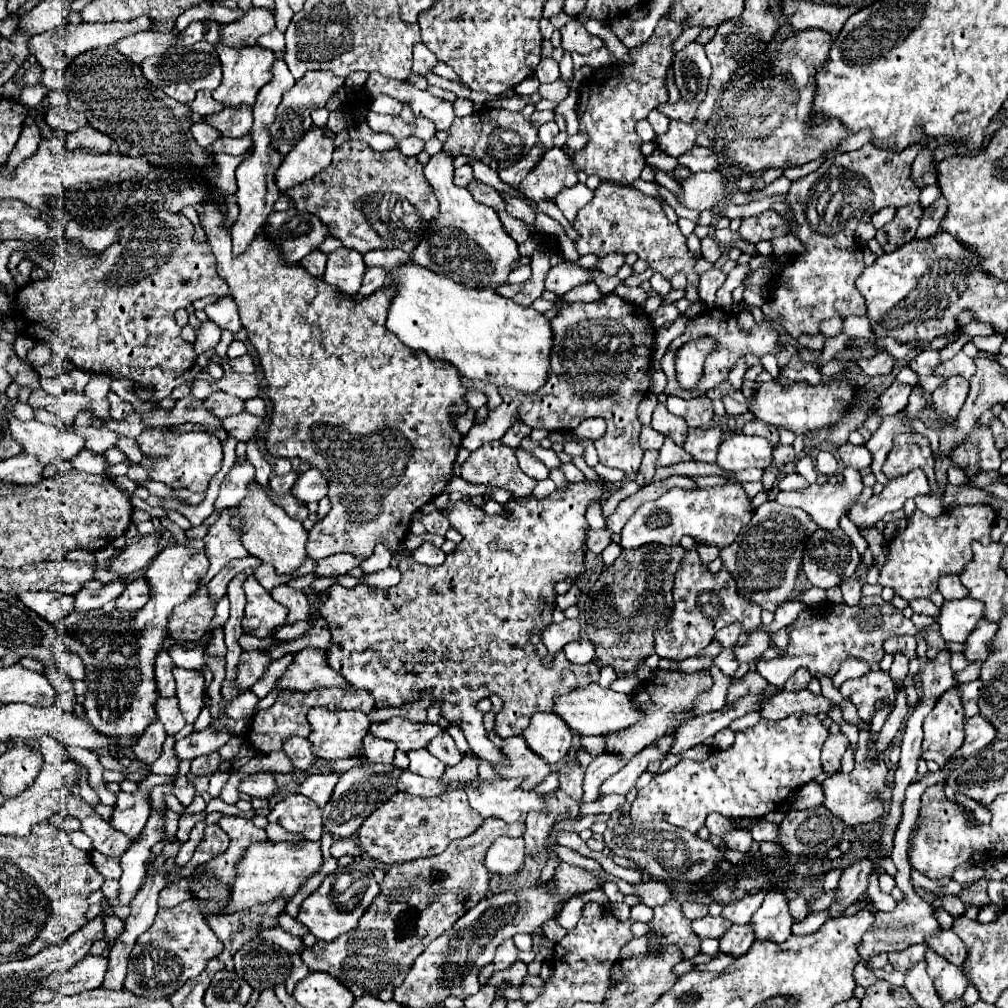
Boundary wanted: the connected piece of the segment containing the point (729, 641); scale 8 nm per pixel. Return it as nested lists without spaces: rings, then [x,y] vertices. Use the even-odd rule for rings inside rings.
[[[734,624],[734,626],[726,626],[722,630],[718,630],[718,634],[714,636],[722,648],[732,648],[736,642],[738,642],[738,634],[740,634],[740,626]]]

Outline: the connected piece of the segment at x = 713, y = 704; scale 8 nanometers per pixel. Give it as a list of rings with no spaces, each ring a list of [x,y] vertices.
[[[712,668],[710,672],[714,676],[714,686],[710,690],[706,690],[702,696],[696,698],[696,702],[694,702],[696,706],[692,708],[694,716],[702,716],[702,714],[708,714],[708,712],[722,710],[724,704],[726,704],[726,690],[732,684],[732,678],[722,674],[718,668]]]

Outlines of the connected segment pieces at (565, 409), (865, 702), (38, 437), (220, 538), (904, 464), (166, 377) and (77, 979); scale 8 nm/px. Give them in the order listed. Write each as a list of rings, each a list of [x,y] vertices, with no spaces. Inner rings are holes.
[[[608,294],[588,304],[570,302],[550,320],[550,326],[554,330],[554,344],[564,346],[552,348],[552,368],[544,388],[538,388],[534,394],[506,392],[506,388],[500,388],[504,404],[492,410],[484,422],[474,424],[462,438],[462,446],[474,452],[480,444],[500,440],[506,430],[520,420],[530,428],[566,432],[574,430],[586,418],[600,416],[608,424],[604,436],[594,442],[600,463],[626,474],[638,472],[644,450],[638,444],[642,424],[636,416],[636,408],[650,386],[648,370],[652,352],[648,348],[648,336],[654,334],[650,318],[640,306],[620,300],[616,294]]]
[[[882,670],[868,672],[854,680],[846,680],[842,690],[844,690],[844,696],[858,708],[860,718],[870,718],[874,714],[876,700],[884,698],[884,700],[890,700],[890,704],[894,704],[896,700],[894,684],[890,676]]]
[[[10,418],[10,434],[22,446],[22,452],[36,456],[36,460],[42,466],[56,464],[60,460],[70,460],[70,458],[74,458],[74,454],[78,454],[78,450],[84,448],[80,436],[70,434],[70,432],[62,432],[56,426],[46,426],[46,424],[36,422],[36,420],[22,422],[22,420],[16,420],[16,418]]]
[[[226,510],[226,514],[220,514],[216,524],[210,526],[210,530],[204,538],[210,568],[208,568],[208,574],[200,580],[200,586],[208,584],[230,560],[246,556],[246,550],[240,544],[238,532],[230,530],[230,514],[234,514],[234,510]]]
[[[918,432],[898,434],[894,438],[894,446],[884,462],[884,474],[892,480],[892,478],[908,474],[914,468],[924,468],[926,474],[930,474],[930,470],[934,470],[930,442],[926,436],[922,436]]]
[[[150,210],[150,212],[142,212],[138,218],[130,220],[130,224],[120,230],[120,240],[116,244],[112,244],[110,248],[106,248],[104,252],[96,254],[96,256],[84,258],[84,256],[72,256],[72,254],[64,252],[64,250],[58,250],[58,256],[62,260],[60,262],[60,270],[52,272],[44,280],[28,282],[24,288],[20,288],[14,294],[10,316],[16,322],[18,332],[24,334],[24,336],[30,336],[34,340],[42,340],[42,326],[46,330],[46,338],[48,338],[48,328],[50,328],[58,338],[62,338],[62,342],[66,346],[66,356],[76,368],[80,368],[84,372],[92,372],[92,374],[110,374],[112,378],[130,378],[132,382],[136,382],[136,384],[140,384],[144,388],[150,386],[150,388],[154,388],[154,392],[152,392],[154,394],[154,402],[152,404],[158,404],[160,400],[168,398],[176,386],[180,386],[184,382],[184,372],[188,368],[192,368],[192,364],[194,364],[194,346],[180,338],[180,326],[174,322],[174,312],[178,308],[186,308],[188,304],[192,304],[194,300],[198,300],[202,296],[226,296],[228,294],[226,280],[222,280],[216,274],[216,258],[214,258],[214,254],[210,250],[210,244],[208,242],[196,244],[192,240],[192,234],[194,234],[194,226],[184,214],[172,214],[168,210],[160,210],[160,212]]]
[[[86,954],[74,968],[66,972],[54,972],[44,982],[38,982],[38,986],[72,996],[84,990],[100,988],[104,982],[106,970],[108,970],[108,960],[104,956]]]

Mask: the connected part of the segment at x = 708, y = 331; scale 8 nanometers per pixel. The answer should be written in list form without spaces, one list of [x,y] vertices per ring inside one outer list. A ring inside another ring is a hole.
[[[706,310],[706,312],[702,312],[698,318],[694,318],[694,320],[690,320],[690,322],[686,324],[682,336],[674,338],[674,340],[670,342],[666,354],[662,356],[660,366],[662,366],[662,370],[664,370],[666,378],[668,378],[668,384],[666,384],[666,390],[664,390],[664,392],[666,392],[668,396],[678,396],[678,398],[684,398],[684,400],[690,400],[690,398],[696,398],[696,396],[704,396],[710,388],[714,388],[714,386],[718,386],[720,382],[728,380],[728,374],[730,374],[732,366],[736,364],[736,360],[740,360],[740,358],[744,358],[744,356],[748,356],[748,354],[754,354],[754,356],[758,356],[758,358],[762,358],[764,354],[778,354],[780,348],[782,348],[782,342],[780,342],[780,332],[778,332],[776,328],[766,326],[766,324],[760,324],[760,326],[756,324],[750,334],[744,334],[744,332],[740,330],[740,326],[738,326],[734,314],[728,314],[728,312],[722,312],[722,310]],[[704,336],[714,338],[714,340],[718,342],[718,348],[706,358],[706,362],[704,362],[704,374],[702,374],[702,378],[698,380],[698,384],[696,384],[694,388],[686,390],[686,388],[682,388],[680,382],[676,380],[674,356],[676,356],[676,352],[678,352],[686,342],[696,340],[696,338],[704,338]]]

